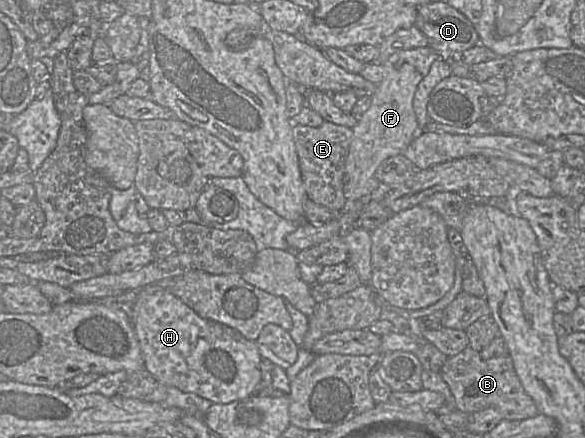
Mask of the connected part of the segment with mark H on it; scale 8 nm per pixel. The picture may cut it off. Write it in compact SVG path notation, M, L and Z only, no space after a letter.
M161 288L154 293L140 290L131 308L131 321L144 356L145 369L159 383L220 404L242 400L253 394L261 381L262 361L255 341L245 338L239 331L225 324L200 317L169 289Z

